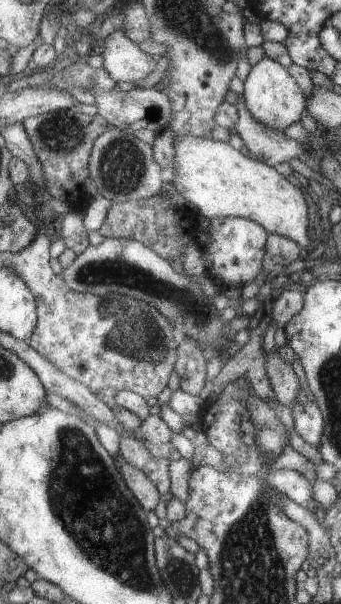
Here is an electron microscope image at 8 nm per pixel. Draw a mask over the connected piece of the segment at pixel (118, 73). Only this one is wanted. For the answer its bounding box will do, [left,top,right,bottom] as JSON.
[103,28,158,83]

